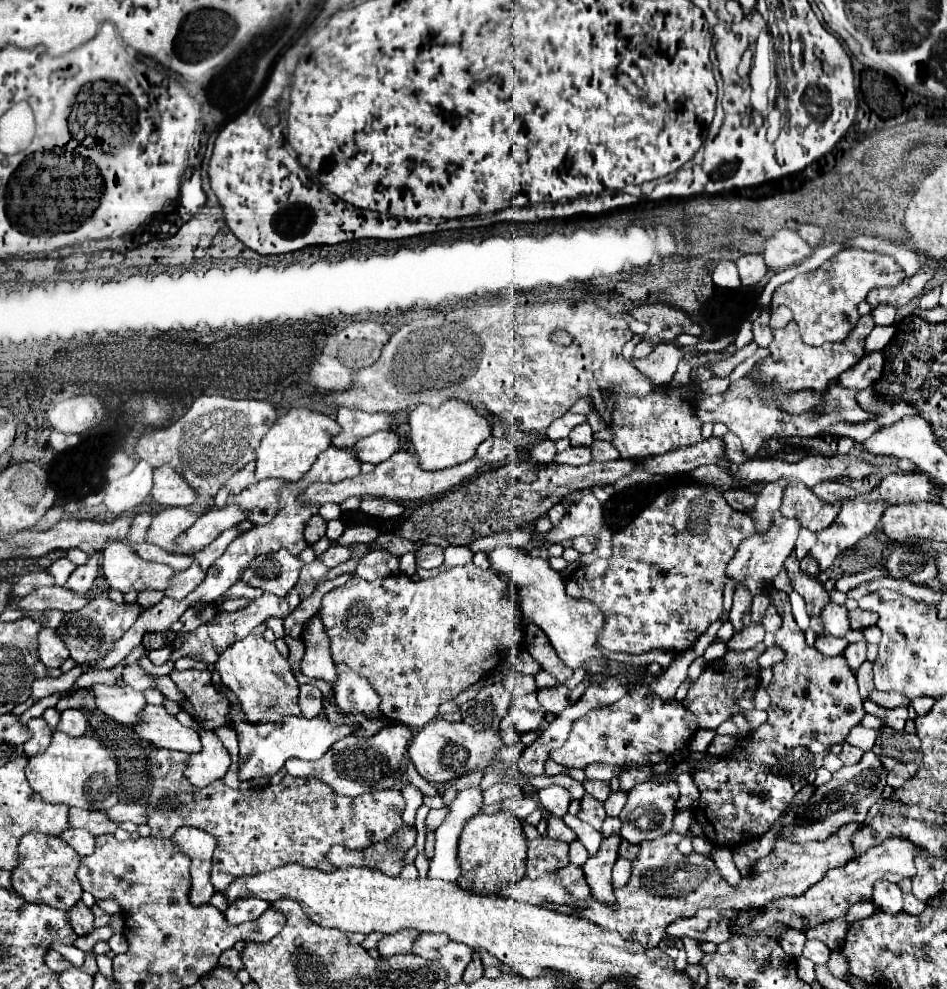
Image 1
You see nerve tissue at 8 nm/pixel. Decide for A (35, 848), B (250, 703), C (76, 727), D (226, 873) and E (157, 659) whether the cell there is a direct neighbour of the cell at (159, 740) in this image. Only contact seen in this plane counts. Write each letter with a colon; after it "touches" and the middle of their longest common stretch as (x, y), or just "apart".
A: apart
B: apart
C: apart
D: touches (170, 748)
E: apart

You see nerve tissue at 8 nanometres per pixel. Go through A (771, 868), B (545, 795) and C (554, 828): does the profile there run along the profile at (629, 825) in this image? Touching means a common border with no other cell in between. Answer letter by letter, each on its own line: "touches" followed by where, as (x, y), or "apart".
A: touches (655, 837)
B: apart
C: apart

